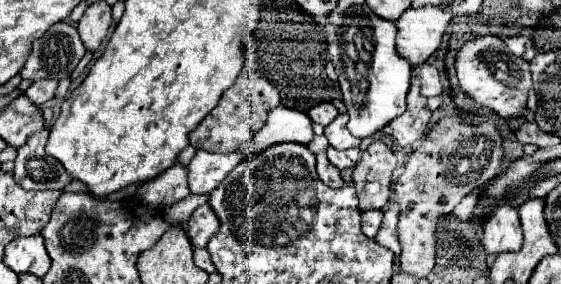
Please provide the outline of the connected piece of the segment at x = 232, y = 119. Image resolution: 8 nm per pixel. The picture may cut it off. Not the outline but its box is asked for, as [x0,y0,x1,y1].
[190,74,282,152]

